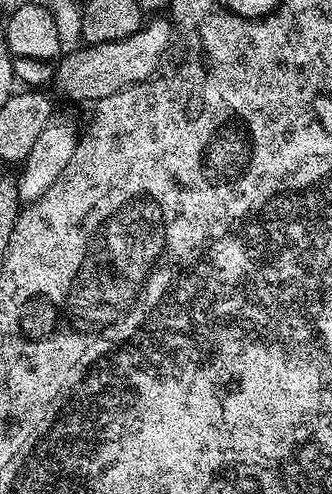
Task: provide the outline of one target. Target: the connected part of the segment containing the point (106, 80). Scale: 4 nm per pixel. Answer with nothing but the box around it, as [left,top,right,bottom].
[51,19,175,103]

